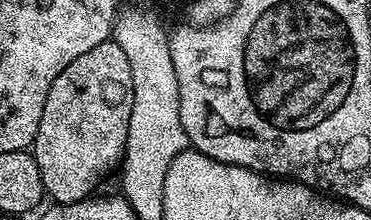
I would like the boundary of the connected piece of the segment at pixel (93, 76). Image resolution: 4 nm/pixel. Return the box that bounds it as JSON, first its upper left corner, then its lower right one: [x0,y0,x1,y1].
[32,38,132,204]

